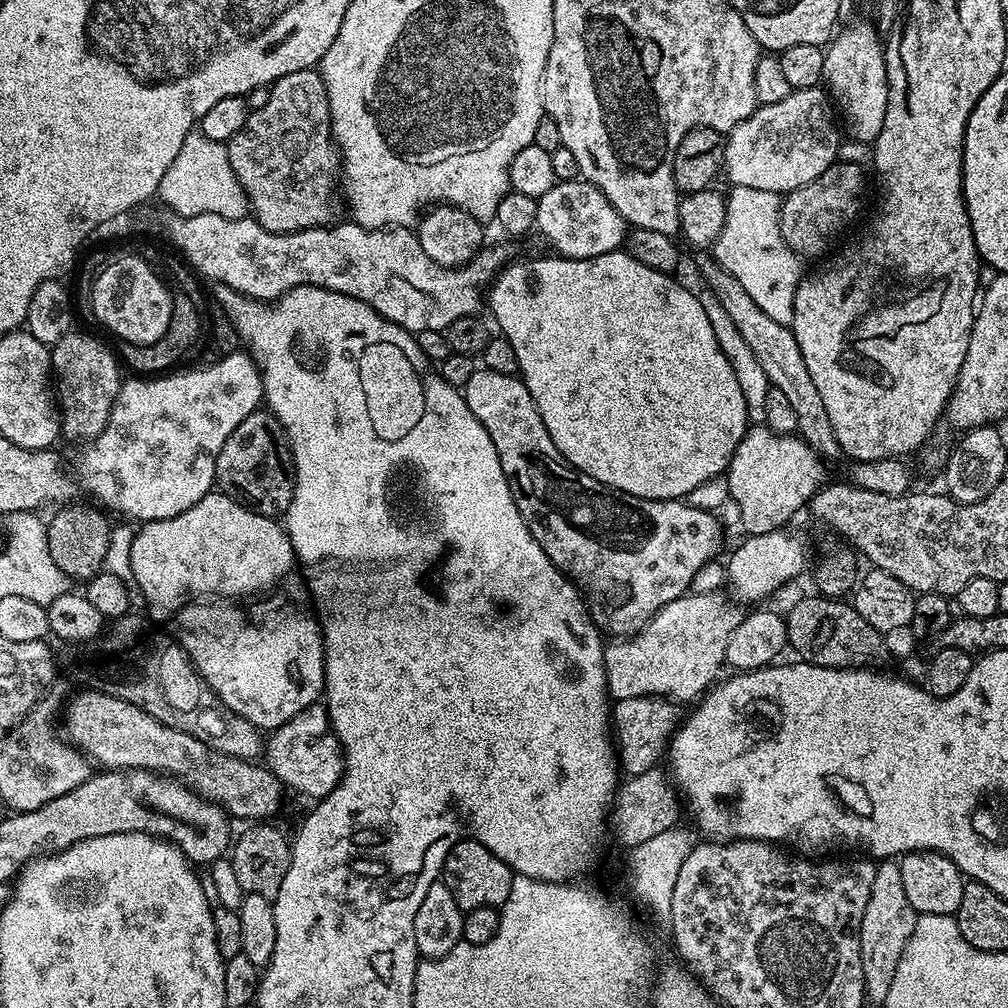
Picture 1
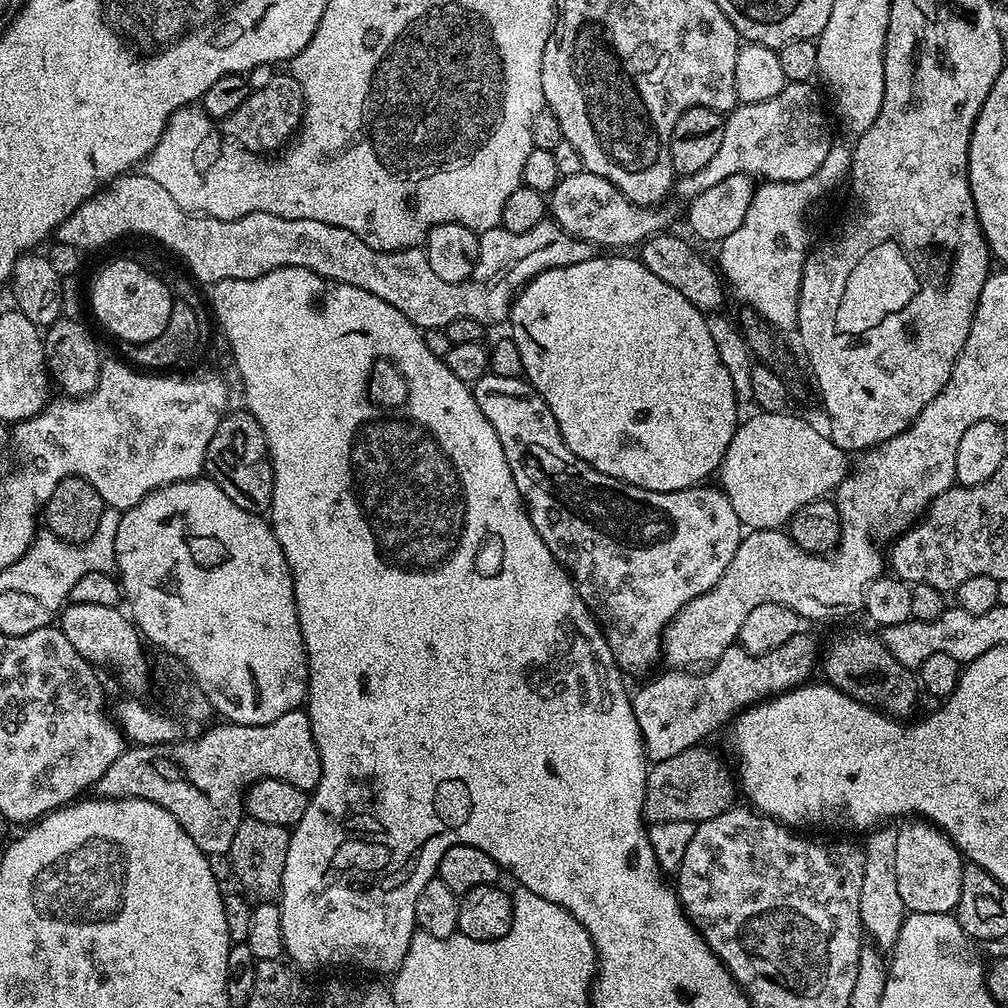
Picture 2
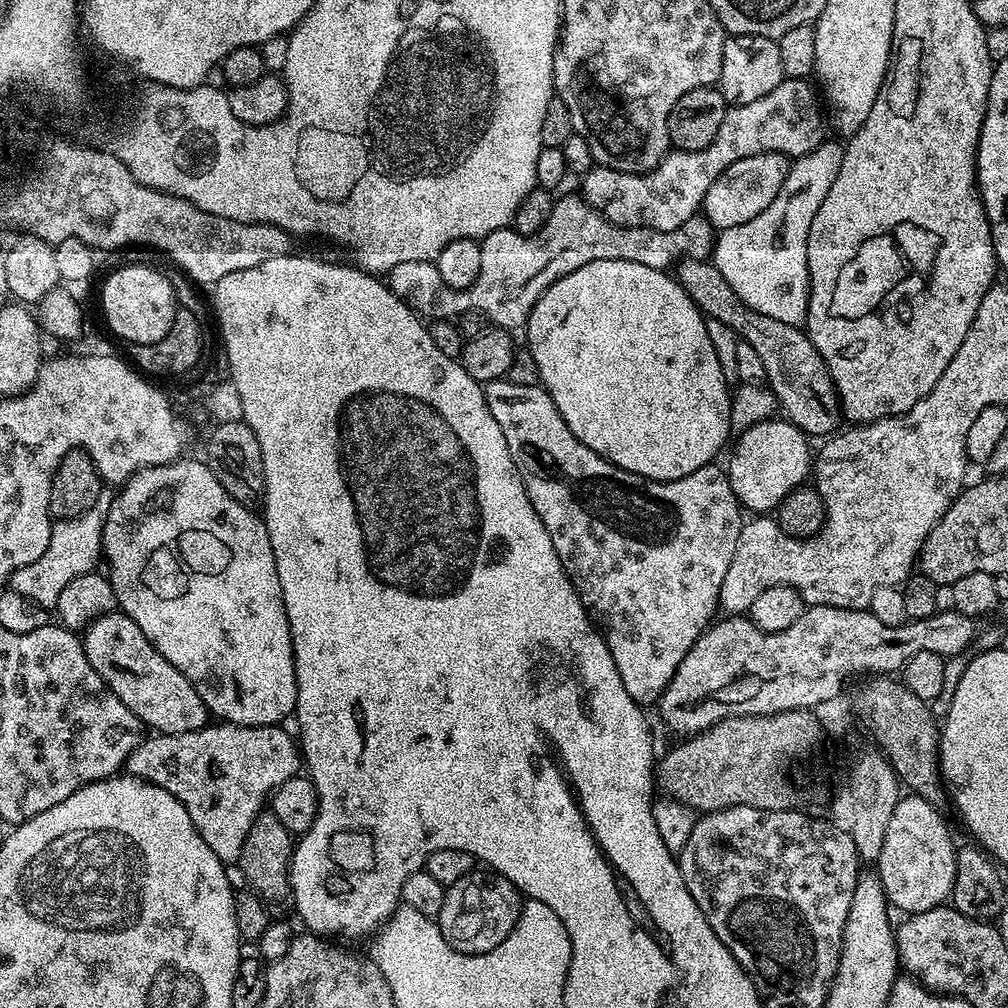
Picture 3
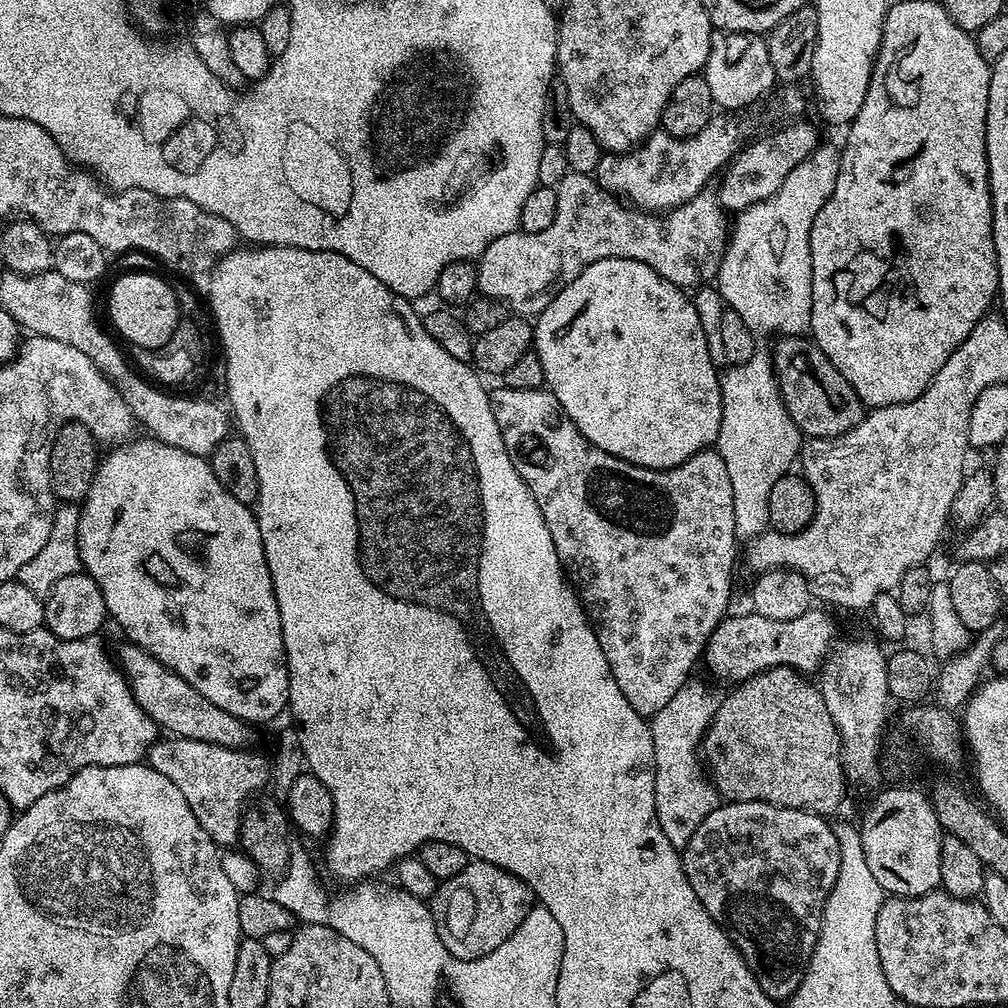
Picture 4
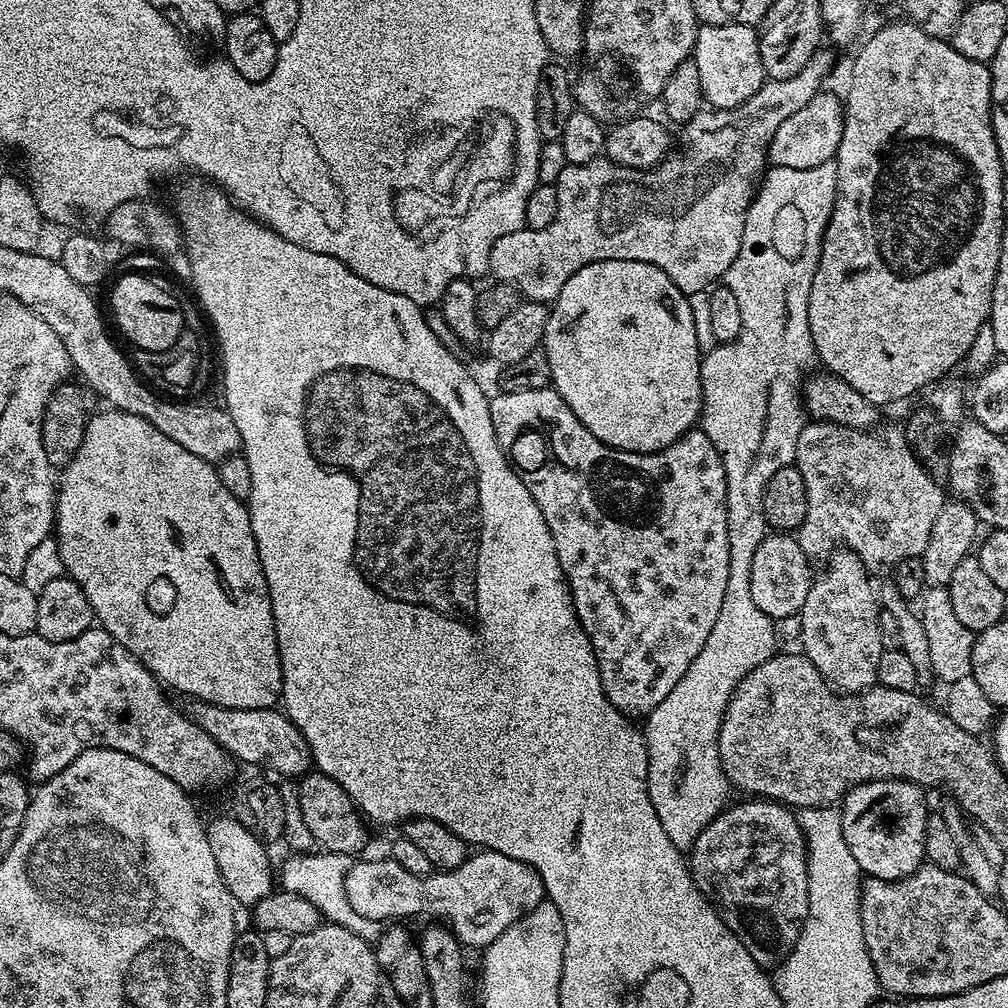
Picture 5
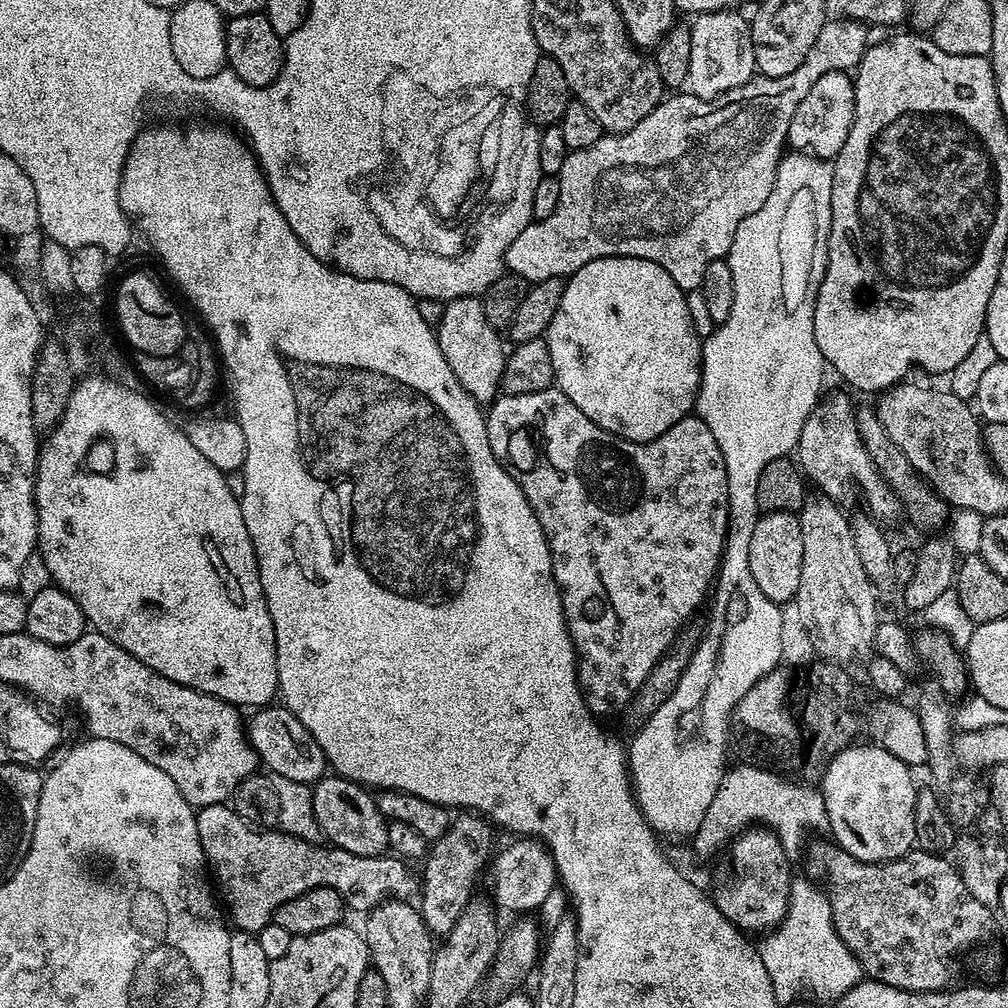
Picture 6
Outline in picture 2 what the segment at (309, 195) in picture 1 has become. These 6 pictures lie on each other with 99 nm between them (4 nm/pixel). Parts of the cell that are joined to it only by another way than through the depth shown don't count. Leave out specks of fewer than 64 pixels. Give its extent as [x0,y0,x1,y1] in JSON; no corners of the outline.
[227,74,304,154]

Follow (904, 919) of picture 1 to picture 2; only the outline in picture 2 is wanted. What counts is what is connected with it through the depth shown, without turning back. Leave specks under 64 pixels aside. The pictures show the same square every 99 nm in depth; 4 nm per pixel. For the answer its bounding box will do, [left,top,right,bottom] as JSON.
[860,826,906,950]

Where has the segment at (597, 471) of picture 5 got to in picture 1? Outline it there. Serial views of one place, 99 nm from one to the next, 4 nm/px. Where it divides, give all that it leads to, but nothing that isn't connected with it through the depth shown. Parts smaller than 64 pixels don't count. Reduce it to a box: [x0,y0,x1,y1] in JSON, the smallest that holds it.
[462,370,724,638]

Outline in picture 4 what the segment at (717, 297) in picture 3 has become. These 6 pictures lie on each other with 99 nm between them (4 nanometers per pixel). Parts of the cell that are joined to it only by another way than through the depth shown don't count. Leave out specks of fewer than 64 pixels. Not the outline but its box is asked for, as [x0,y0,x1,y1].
[770,336,866,438]

